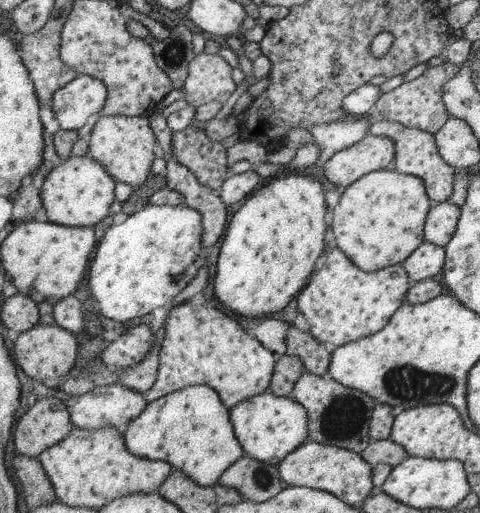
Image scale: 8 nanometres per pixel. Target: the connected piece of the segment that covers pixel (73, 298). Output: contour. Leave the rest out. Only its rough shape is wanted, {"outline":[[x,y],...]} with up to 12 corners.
{"outline":[[88,286],[52,305],[56,325],[73,335],[90,310]]}

